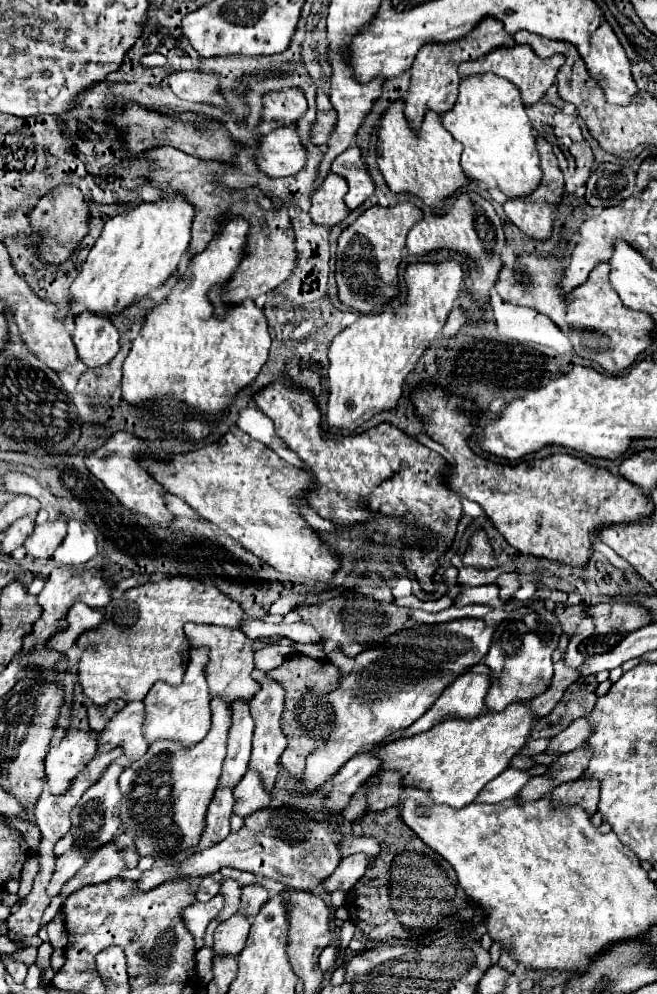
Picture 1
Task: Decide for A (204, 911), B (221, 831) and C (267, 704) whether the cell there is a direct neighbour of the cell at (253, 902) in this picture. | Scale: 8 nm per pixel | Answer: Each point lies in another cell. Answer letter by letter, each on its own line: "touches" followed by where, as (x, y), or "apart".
A: apart
B: apart
C: apart

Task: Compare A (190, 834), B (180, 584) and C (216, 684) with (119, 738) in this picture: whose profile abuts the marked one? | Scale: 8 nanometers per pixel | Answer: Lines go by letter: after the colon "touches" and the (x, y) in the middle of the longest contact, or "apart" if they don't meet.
A: touches (143, 754)
B: touches (134, 701)
C: apart

